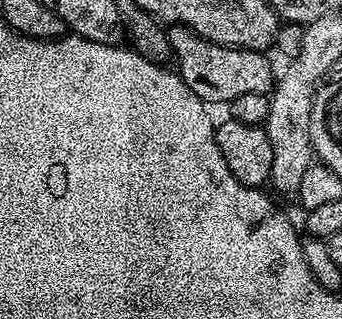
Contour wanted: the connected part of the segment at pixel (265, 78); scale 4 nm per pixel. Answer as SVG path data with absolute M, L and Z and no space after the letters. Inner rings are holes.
M171 25L166 30L170 41L173 61L178 61L176 73L207 104L222 102L229 104L236 96L249 94L266 94L275 85L276 70L270 67L267 55L261 50L240 50L237 46L221 46L200 37L187 26Z

